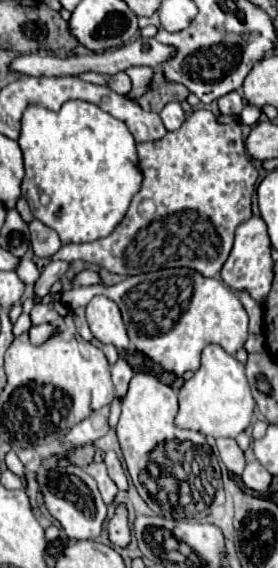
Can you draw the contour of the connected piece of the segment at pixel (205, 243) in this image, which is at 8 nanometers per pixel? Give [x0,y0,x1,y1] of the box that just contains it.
[52,111,258,277]

